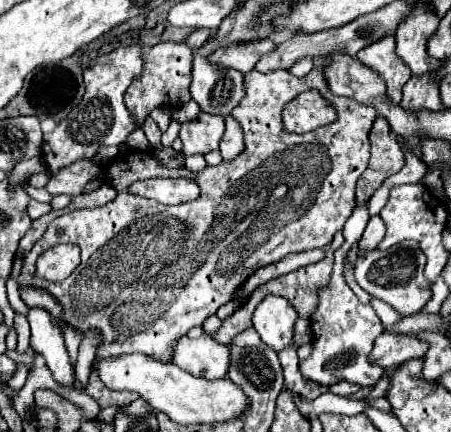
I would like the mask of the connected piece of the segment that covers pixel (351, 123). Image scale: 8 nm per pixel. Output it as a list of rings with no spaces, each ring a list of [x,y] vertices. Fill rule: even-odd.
[[[321,65],[313,67],[311,73],[301,79],[293,77],[285,69],[275,69],[269,73],[251,71],[245,73],[243,79],[245,97],[231,111],[231,117],[237,119],[245,137],[245,151],[237,155],[237,159],[223,161],[215,167],[205,167],[205,171],[201,173],[193,173],[185,167],[169,171],[159,163],[153,153],[131,151],[115,157],[109,165],[103,167],[97,163],[77,161],[71,167],[59,171],[57,175],[51,175],[45,189],[53,195],[81,195],[81,189],[95,173],[99,173],[105,183],[111,185],[118,193],[105,207],[75,210],[53,219],[43,237],[23,257],[23,267],[17,277],[19,285],[47,289],[65,307],[61,315],[63,321],[75,325],[83,333],[87,329],[99,329],[103,343],[97,355],[115,357],[123,353],[141,351],[163,363],[169,363],[173,343],[191,327],[201,325],[221,305],[233,301],[251,273],[275,261],[281,261],[289,253],[329,245],[335,231],[343,229],[353,207],[357,205],[355,181],[361,177],[369,161],[369,129],[373,125],[373,119],[377,117],[377,111],[349,97],[333,95],[325,83]],[[309,89],[317,90],[328,102],[333,103],[339,119],[327,125],[325,131],[315,131],[315,135],[287,133],[281,123],[281,109],[285,107],[285,103],[293,101],[301,91]],[[151,175],[163,179],[191,179],[199,185],[201,193],[195,201],[189,201],[187,205],[163,205],[129,193],[130,185],[135,181],[151,179]],[[57,227],[63,227],[65,235],[57,235]],[[61,243],[79,245],[81,263],[65,281],[49,283],[35,275],[36,261],[45,250]]]

